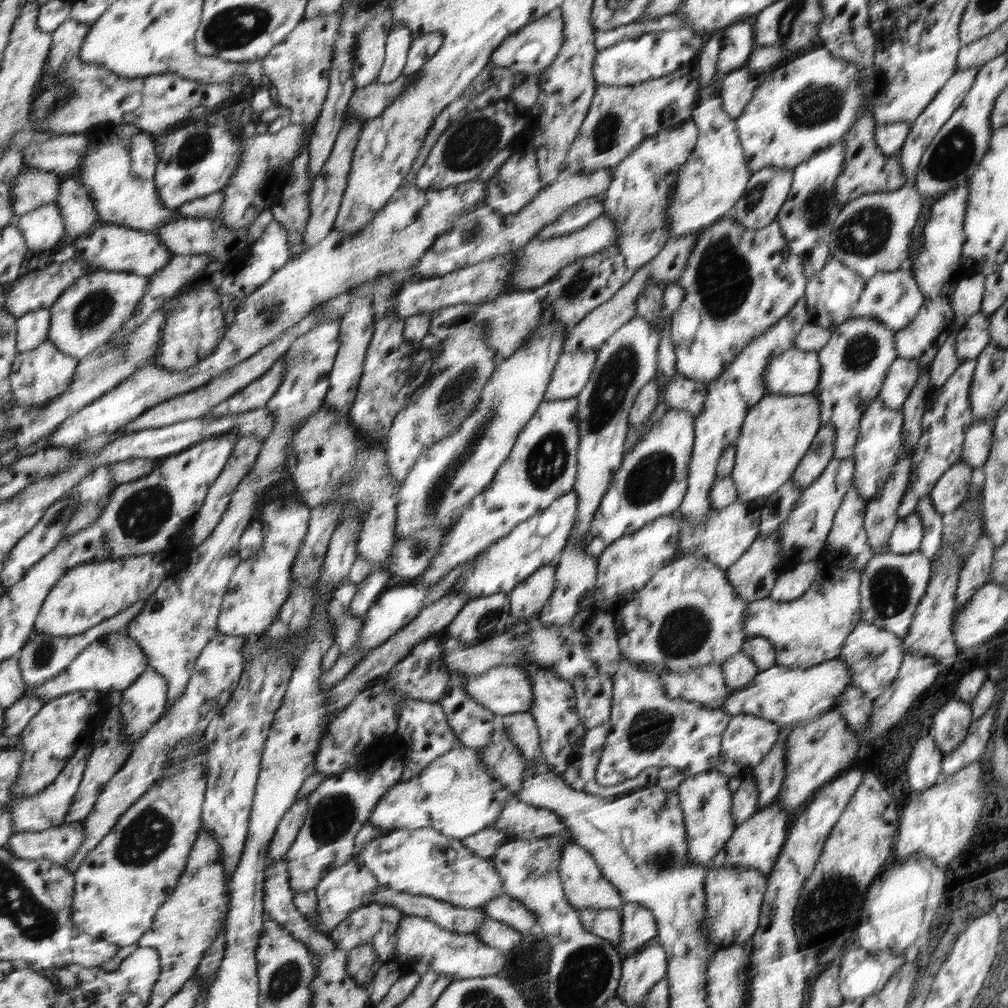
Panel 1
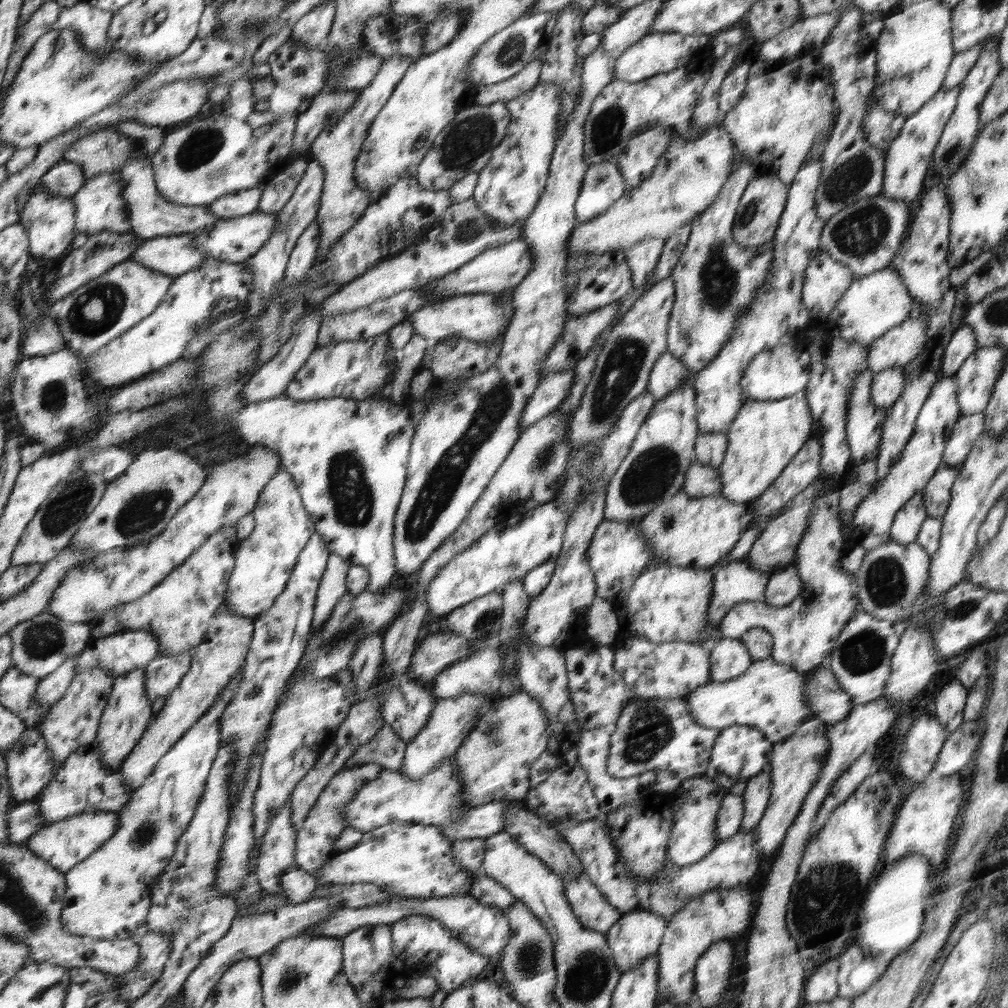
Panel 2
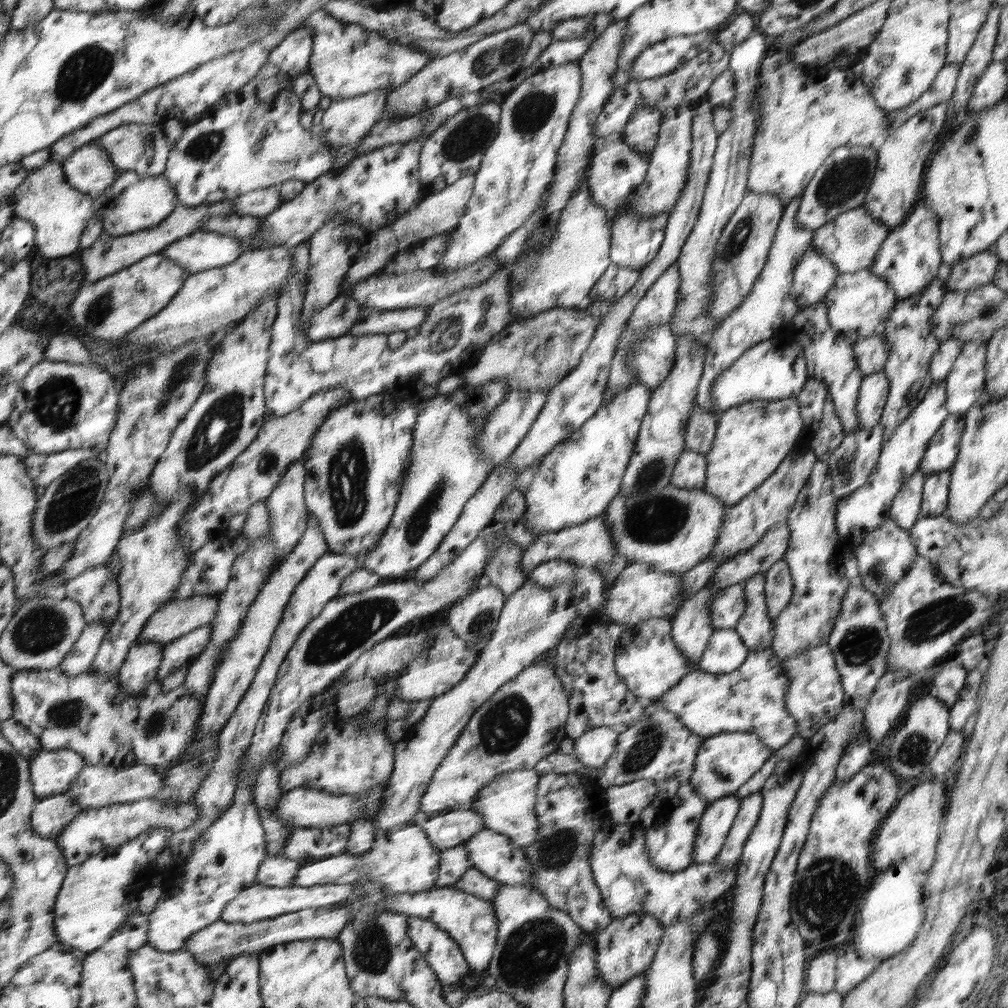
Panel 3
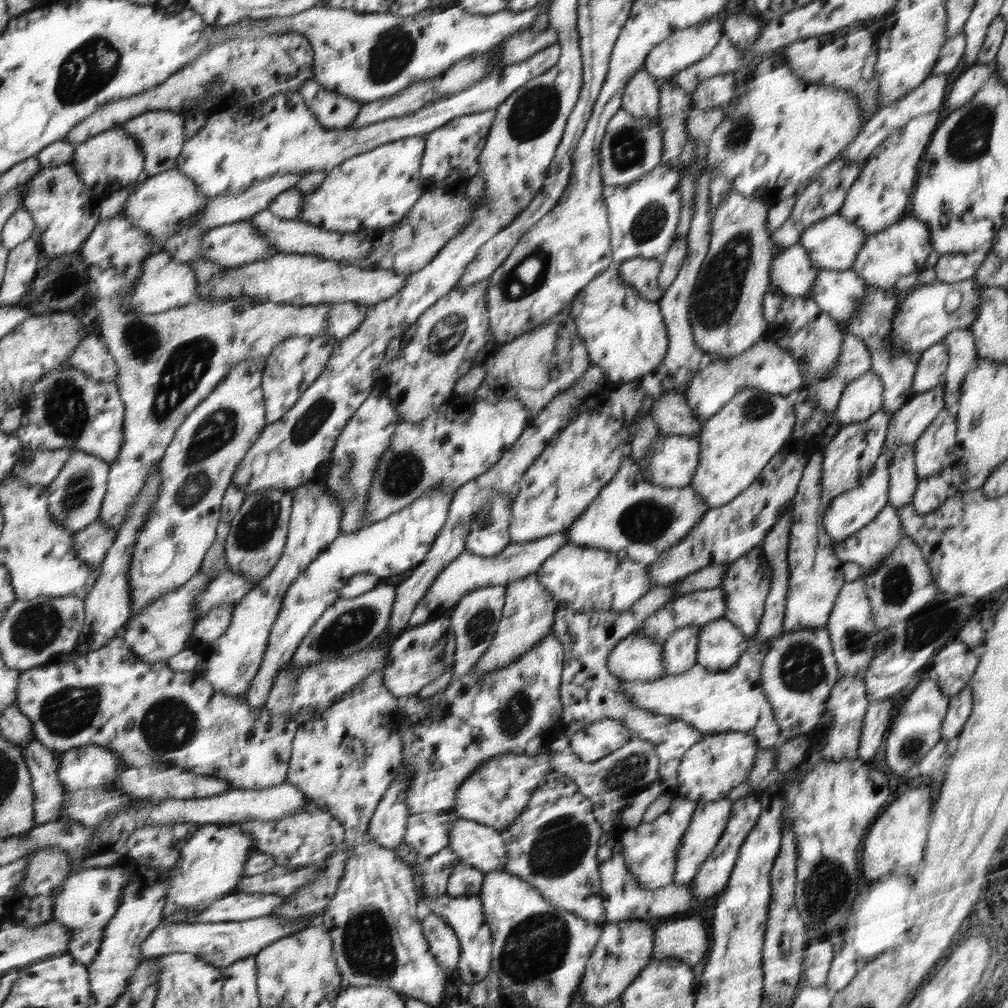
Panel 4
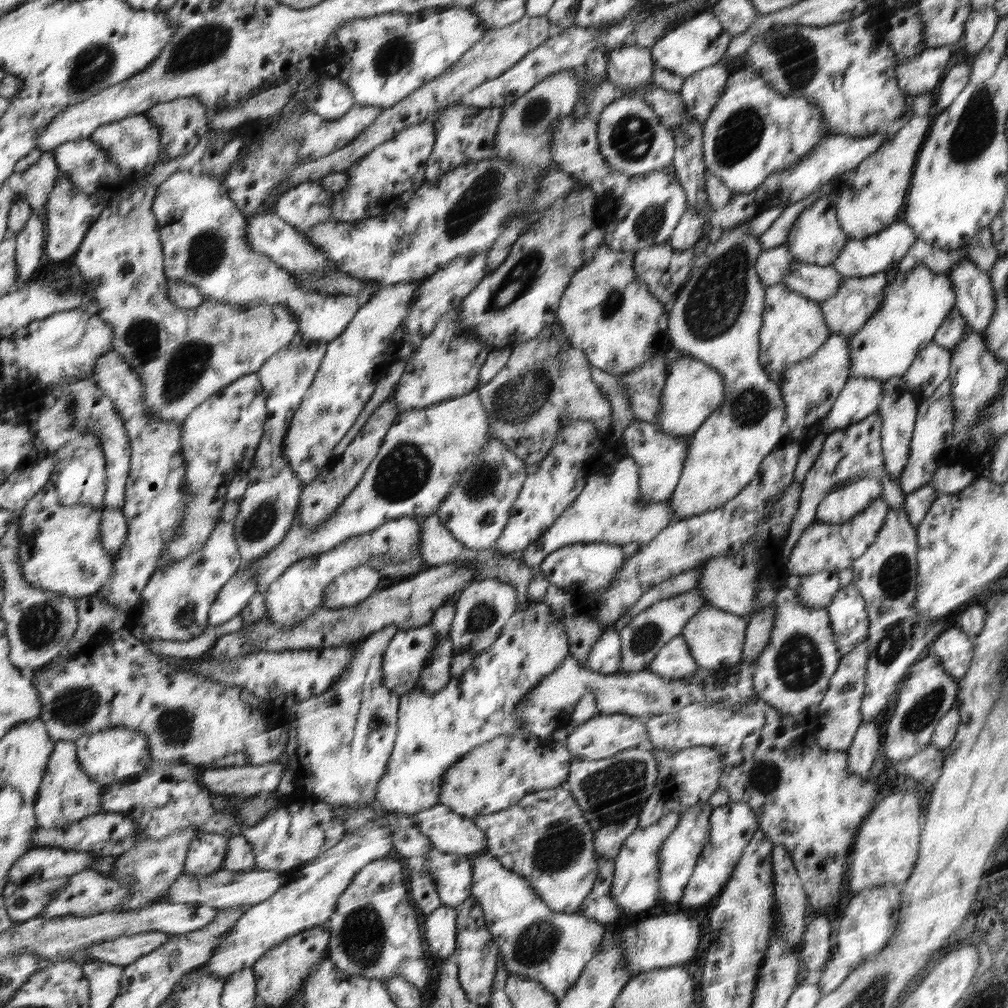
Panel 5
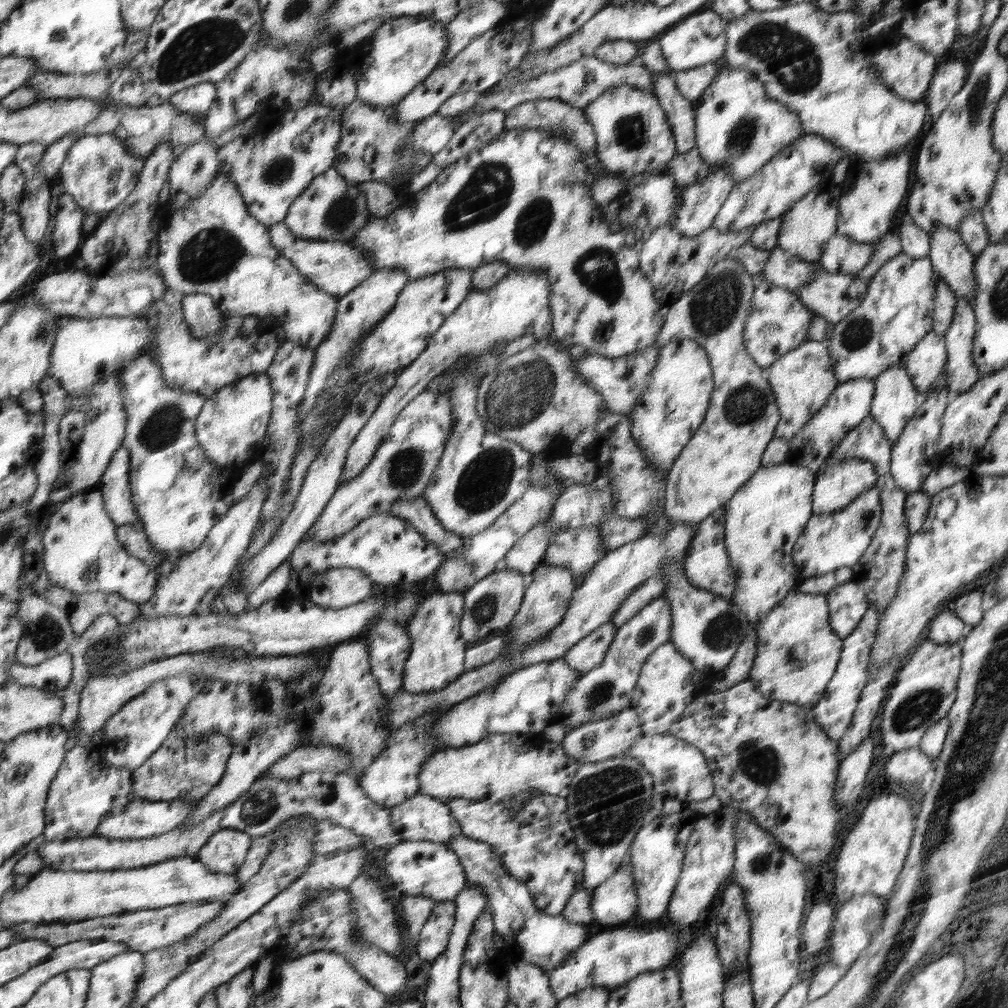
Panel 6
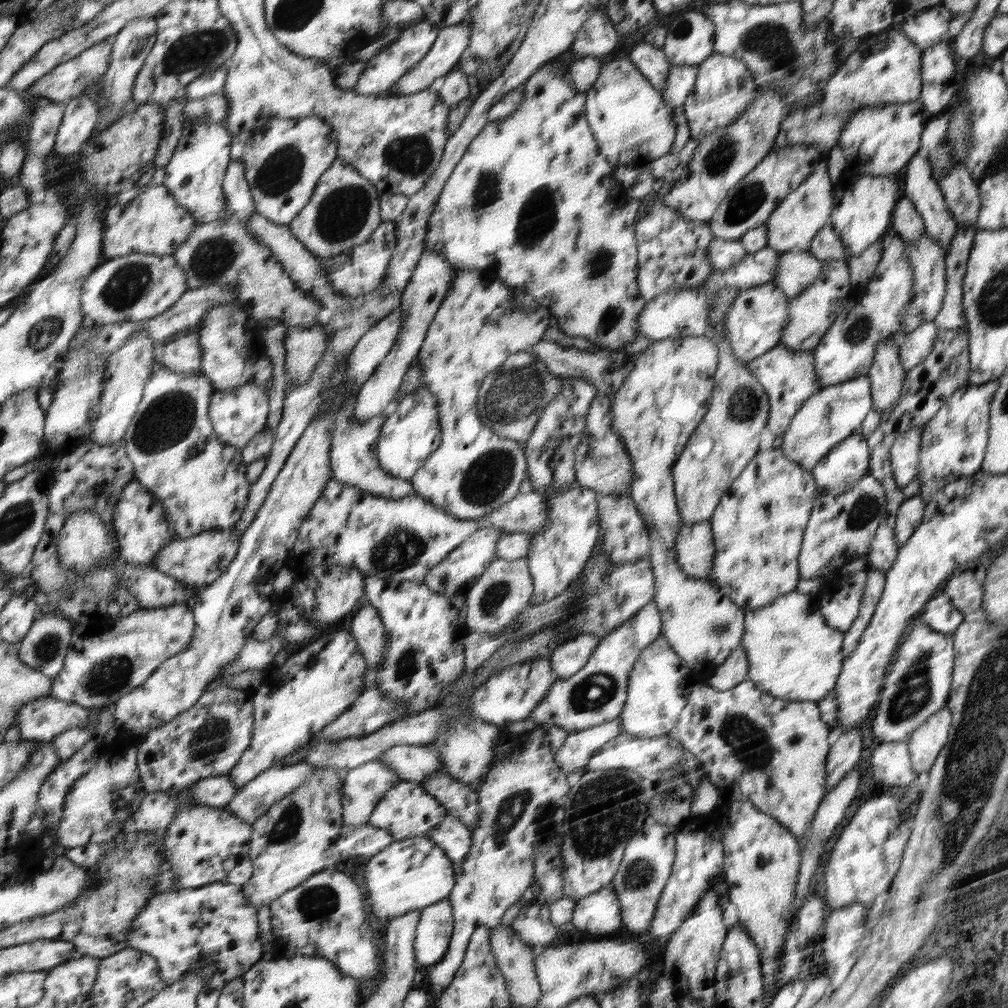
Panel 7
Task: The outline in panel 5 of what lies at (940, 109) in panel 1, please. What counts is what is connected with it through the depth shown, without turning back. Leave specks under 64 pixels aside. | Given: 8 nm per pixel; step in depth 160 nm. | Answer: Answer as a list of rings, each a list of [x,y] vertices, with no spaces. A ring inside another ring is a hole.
[[[928,115],[910,118],[906,126],[894,136],[884,141],[875,153],[861,162],[856,169],[843,173],[840,178],[844,187],[839,202],[839,220],[842,229],[850,239],[865,239],[882,232],[888,226],[895,225],[898,214],[902,212],[904,198],[910,186],[912,170],[922,142],[930,128]]]

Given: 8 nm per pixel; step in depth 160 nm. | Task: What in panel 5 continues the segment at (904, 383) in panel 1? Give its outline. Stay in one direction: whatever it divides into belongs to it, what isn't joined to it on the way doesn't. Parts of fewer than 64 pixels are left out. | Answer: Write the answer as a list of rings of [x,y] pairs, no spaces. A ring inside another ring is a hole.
[[[850,377],[817,431],[830,435],[877,413],[883,393],[884,382],[880,379]]]

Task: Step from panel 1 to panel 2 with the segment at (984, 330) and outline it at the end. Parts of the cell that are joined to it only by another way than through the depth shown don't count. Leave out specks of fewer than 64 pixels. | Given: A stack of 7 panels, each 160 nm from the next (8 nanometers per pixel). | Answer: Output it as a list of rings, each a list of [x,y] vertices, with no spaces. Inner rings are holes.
[[[962,325],[954,331],[949,343],[941,350],[940,376],[952,377],[959,372],[960,366],[977,349],[977,338],[971,326]]]

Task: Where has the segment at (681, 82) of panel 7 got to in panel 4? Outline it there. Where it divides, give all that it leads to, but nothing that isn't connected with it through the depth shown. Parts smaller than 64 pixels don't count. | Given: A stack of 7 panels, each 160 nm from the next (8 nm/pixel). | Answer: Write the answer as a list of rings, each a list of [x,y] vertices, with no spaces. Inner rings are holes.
[[[728,72],[708,78],[696,87],[696,91],[690,94],[693,108],[702,111],[725,107],[735,95],[735,76]]]

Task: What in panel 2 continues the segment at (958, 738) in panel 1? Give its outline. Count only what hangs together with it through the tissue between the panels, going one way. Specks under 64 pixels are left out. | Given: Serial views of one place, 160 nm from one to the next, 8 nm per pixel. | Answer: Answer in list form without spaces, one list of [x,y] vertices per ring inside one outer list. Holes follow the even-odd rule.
[[[954,677],[942,687],[936,697],[934,715],[949,734],[963,723],[967,696],[968,690],[961,685],[957,677]]]

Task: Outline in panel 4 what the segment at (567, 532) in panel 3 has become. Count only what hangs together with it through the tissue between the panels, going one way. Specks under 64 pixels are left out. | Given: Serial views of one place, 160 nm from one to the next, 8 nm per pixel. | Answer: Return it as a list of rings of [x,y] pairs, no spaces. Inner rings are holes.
[[[562,531],[533,541],[512,542],[507,548],[504,548],[504,551],[498,557],[480,557],[464,550],[464,553],[460,554],[456,561],[450,563],[436,577],[431,588],[427,590],[427,594],[421,598],[415,612],[411,614],[407,628],[423,625],[431,619],[450,617],[459,600],[476,589],[494,585],[506,587],[511,582],[518,580],[518,578],[537,573],[540,570],[540,566],[562,548],[565,542],[567,542],[567,534]]]

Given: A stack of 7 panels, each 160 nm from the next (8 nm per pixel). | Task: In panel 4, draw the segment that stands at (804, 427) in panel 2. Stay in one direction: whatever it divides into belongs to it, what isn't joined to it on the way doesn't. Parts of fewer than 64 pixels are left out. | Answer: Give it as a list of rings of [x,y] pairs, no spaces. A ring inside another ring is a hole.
[[[749,386],[732,397],[729,403],[719,410],[720,414],[715,415],[716,418],[710,418],[708,422],[703,422],[700,435],[698,435],[700,461],[698,461],[698,468],[692,483],[690,483],[690,488],[696,491],[701,502],[704,501],[709,508],[718,508],[727,505],[730,501],[735,501],[740,494],[752,486],[752,482],[756,482],[778,450],[788,442],[792,428],[794,428],[794,408],[782,400],[784,400],[782,395],[769,396],[764,391]],[[766,416],[772,416],[772,418],[768,418],[768,424],[770,424],[770,420],[780,418],[784,424],[784,432],[764,432],[764,430],[772,430],[770,426],[766,426],[766,420],[764,420]]]

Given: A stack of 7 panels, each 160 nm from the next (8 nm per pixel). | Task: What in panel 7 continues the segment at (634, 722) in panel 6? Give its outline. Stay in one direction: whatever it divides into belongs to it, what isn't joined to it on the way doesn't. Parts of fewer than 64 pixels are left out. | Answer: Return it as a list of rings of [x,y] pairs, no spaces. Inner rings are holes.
[[[619,718],[590,729],[571,731],[565,743],[554,752],[555,761],[559,763],[565,775],[582,769],[597,750],[610,740],[614,740],[620,733],[622,727]]]

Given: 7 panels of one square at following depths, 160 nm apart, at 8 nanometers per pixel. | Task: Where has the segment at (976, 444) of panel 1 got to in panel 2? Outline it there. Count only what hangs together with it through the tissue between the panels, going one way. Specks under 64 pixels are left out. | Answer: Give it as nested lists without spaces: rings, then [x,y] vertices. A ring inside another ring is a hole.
[[[984,413],[961,416],[944,449],[942,466],[958,467],[966,460],[974,443],[985,431],[984,416]]]

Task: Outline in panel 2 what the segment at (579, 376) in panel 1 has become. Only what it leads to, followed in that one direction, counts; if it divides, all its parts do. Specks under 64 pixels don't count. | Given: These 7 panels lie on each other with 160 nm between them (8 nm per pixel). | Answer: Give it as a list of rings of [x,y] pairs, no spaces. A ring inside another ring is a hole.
[[[574,368],[558,371],[542,378],[520,419],[520,435],[528,426],[535,425],[540,418],[559,409],[561,402],[569,396],[573,382],[575,382]]]

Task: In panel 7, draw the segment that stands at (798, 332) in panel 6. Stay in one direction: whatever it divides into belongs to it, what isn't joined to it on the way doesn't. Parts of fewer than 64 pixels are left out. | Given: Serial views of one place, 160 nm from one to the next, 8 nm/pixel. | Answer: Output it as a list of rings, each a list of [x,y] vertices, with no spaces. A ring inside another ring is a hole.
[[[774,282],[740,291],[725,318],[725,335],[731,342],[735,357],[746,364],[778,346],[789,318],[788,308],[789,298]]]

